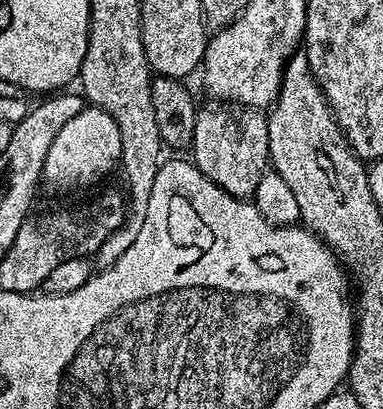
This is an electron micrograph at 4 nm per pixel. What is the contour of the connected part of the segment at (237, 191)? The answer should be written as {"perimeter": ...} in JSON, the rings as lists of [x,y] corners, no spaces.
{"perimeter":[[[229,104],[202,105],[195,120],[195,136],[191,147],[193,165],[223,192],[242,200],[252,199],[259,180],[267,173],[269,119],[257,108],[234,108]]]}

